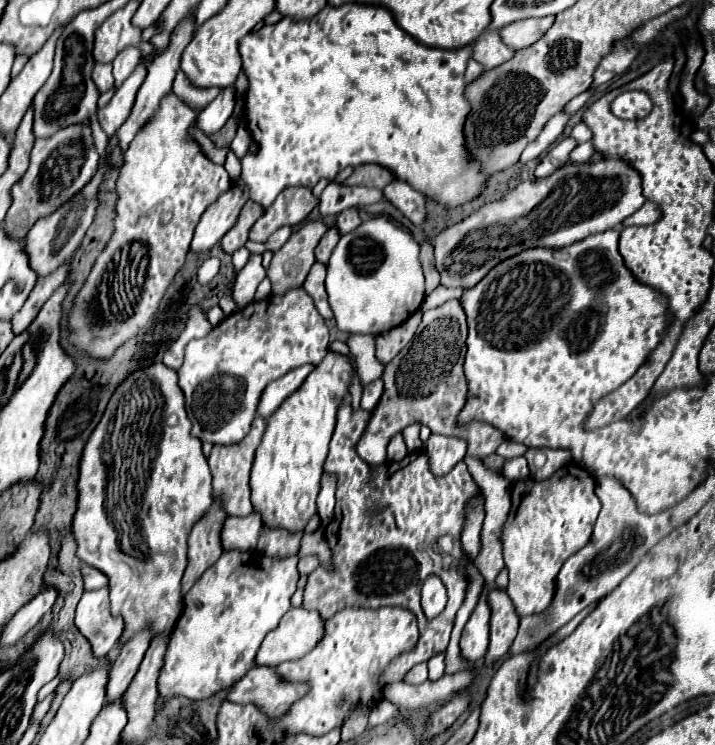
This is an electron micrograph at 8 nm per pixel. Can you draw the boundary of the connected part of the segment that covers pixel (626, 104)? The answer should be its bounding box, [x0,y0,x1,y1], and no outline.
[611,91,653,119]

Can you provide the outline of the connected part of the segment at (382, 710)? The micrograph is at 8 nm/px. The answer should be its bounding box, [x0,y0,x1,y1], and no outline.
[369,699,399,727]

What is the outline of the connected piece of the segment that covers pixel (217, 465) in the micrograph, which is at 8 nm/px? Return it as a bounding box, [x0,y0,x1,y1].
[209,419,265,515]

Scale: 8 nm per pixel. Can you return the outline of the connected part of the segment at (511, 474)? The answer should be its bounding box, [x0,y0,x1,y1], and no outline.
[503,457,529,483]

